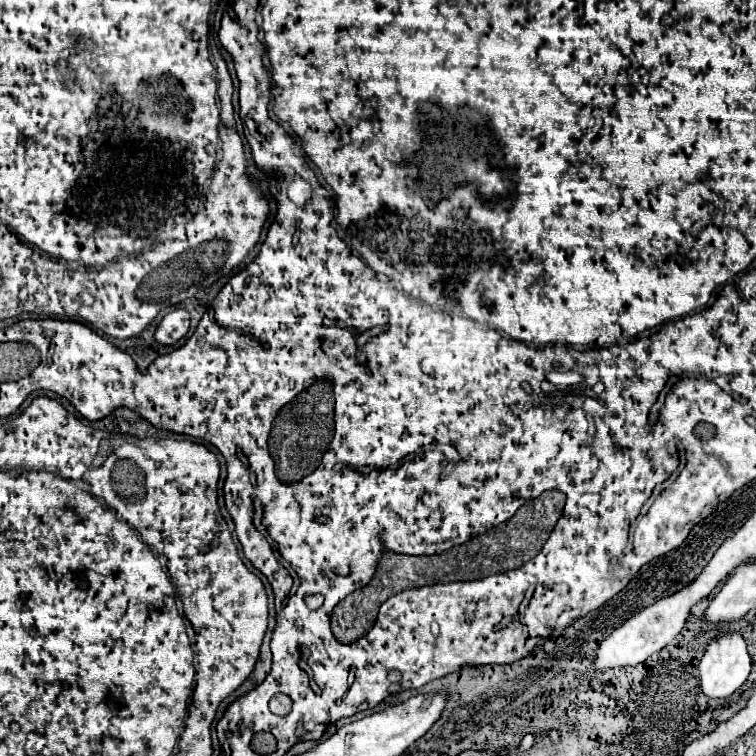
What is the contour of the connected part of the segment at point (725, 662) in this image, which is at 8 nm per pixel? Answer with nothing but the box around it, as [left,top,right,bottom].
[698,631,752,699]

